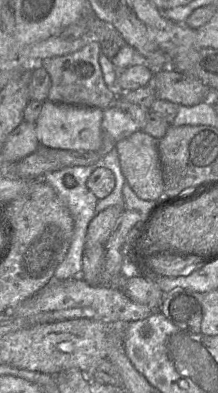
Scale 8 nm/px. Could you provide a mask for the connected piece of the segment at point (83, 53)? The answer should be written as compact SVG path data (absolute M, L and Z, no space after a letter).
M93 41L76 52L49 57L37 64L43 67L51 78L47 100L77 106L107 108L118 95L105 84L99 64L99 54L100 43Z

